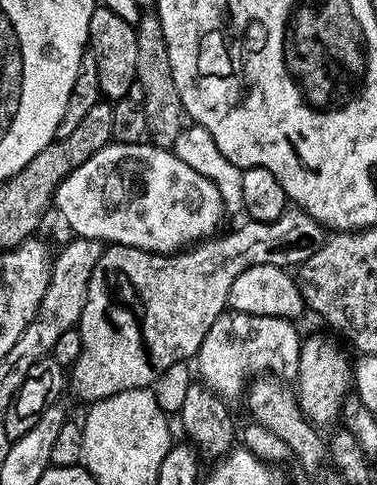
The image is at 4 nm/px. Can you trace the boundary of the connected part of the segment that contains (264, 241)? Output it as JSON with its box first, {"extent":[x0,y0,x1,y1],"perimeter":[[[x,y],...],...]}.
{"extent":[68,209,328,405],"perimeter":[[[297,209],[286,210],[280,217],[276,217],[276,221],[268,221],[267,223],[245,222],[240,224],[235,231],[228,232],[227,235],[222,235],[223,233],[215,234],[209,239],[203,239],[201,242],[173,254],[146,252],[144,249],[113,245],[107,246],[103,250],[102,256],[96,261],[96,265],[92,269],[91,279],[87,283],[87,301],[76,326],[76,330],[80,333],[80,349],[82,352],[74,366],[69,368],[68,371],[68,387],[69,390],[74,390],[76,398],[83,399],[83,404],[89,405],[97,403],[100,399],[112,397],[116,393],[124,393],[128,389],[149,388],[158,380],[158,375],[164,373],[164,369],[172,369],[172,365],[193,360],[197,356],[208,329],[212,329],[212,321],[216,321],[216,317],[220,317],[223,311],[227,310],[232,281],[236,281],[236,277],[240,277],[240,273],[244,273],[244,269],[252,269],[256,265],[276,265],[287,269],[297,268],[299,265],[306,263],[308,257],[312,257],[312,253],[320,250],[328,238],[327,228],[323,227],[321,223],[317,223],[308,212]]]}

